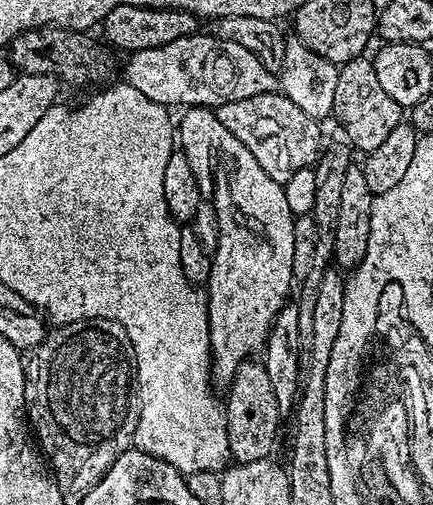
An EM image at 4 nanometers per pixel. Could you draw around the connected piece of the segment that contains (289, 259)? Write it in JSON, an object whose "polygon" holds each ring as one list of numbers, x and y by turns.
{"polygon":[[191,106,185,111,186,114,182,118,182,126,180,122,180,146,188,156,188,160,192,164,192,168,197,170,199,175,206,176,210,173,210,178,214,181,214,195,212,201,214,211,218,213,218,249,213,255,213,270,208,281,208,301,206,310,210,320,210,351,212,353,212,378,215,383,225,382,230,384,234,380,234,374,238,370,238,366,242,362,247,361,251,356,266,346,268,339,274,329,274,324,281,313,291,301,290,285,296,282,294,276,294,219,295,214,290,211,288,200,286,199,286,191,283,183,272,180,272,176,268,176,268,172,264,172,264,168,260,168,260,164,256,160,256,156,252,156,252,152,248,152,248,148,240,140,236,140,236,136,232,136,232,132,228,132,228,128,224,128,224,124,220,124,217,113,213,109,206,109,202,106]]}

